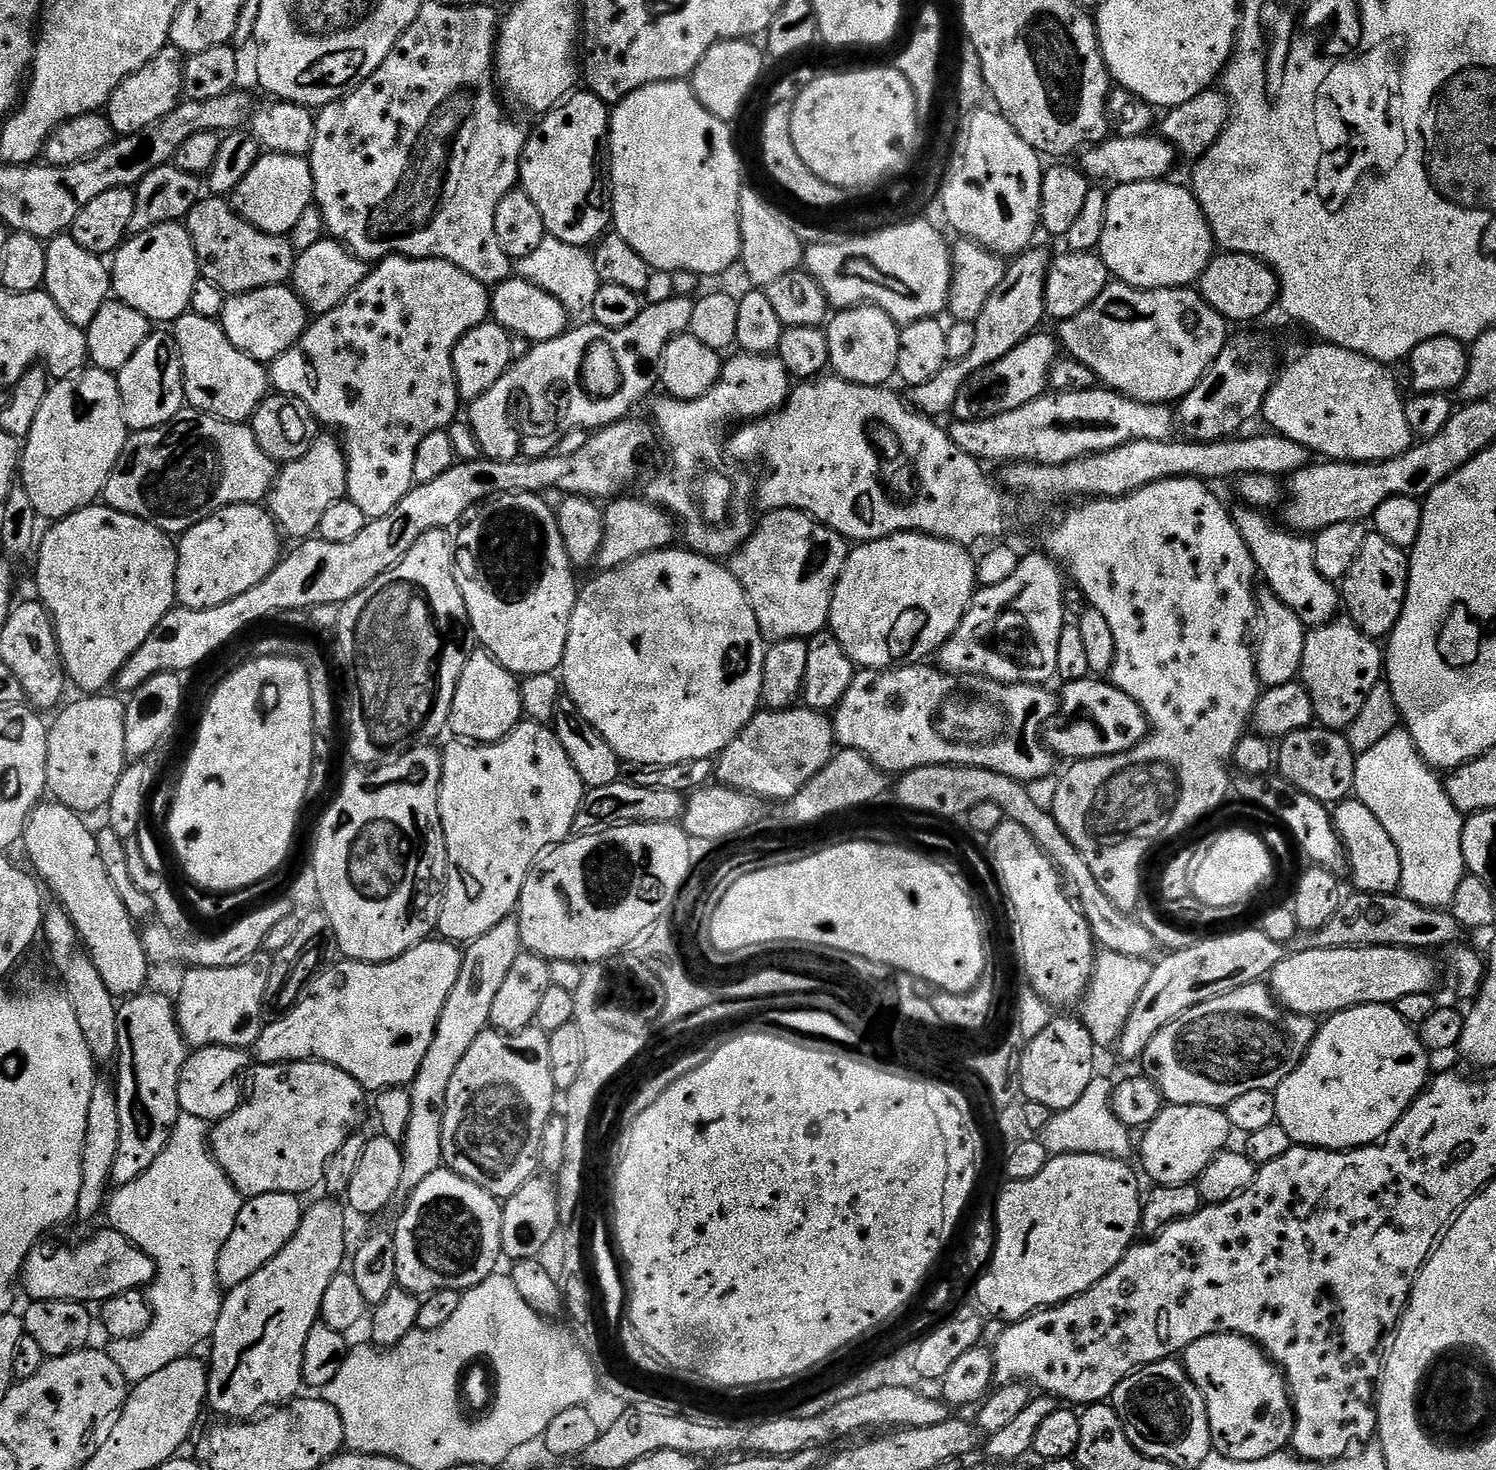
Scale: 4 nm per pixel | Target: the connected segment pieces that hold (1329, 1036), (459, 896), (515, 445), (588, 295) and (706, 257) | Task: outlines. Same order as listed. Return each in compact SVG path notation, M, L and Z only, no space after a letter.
M1363 1004L1341 1012L1333 1012L1317 1027L1314 1042L1308 1053L1302 1058L1300 1065L1276 1088L1276 1105L1278 1106L1276 1123L1282 1126L1282 1130L1286 1130L1286 1134L1290 1134L1293 1145L1305 1148L1329 1148L1335 1152L1346 1152L1349 1148L1365 1148L1367 1144L1378 1144L1388 1135L1389 1130L1404 1117L1408 1107L1420 1097L1421 1092L1427 1088L1430 1079L1428 1059L1430 1059L1430 1053L1421 1042L1419 1031L1413 1025L1407 1024L1402 1018L1402 1014L1398 1014L1398 1010L1393 1005Z
M525 719L517 724L516 729L506 734L493 744L474 744L471 742L452 742L447 749L443 749L442 774L440 775L440 817L442 818L442 830L446 838L446 854L448 855L448 879L444 881L444 894L440 905L440 922L438 932L443 939L449 942L471 942L482 938L486 930L492 930L498 922L507 920L516 911L516 905L520 903L522 886L526 882L528 872L541 855L564 843L574 832L574 818L578 814L578 806L582 802L586 791L582 778L578 778L578 770L570 766L570 758L566 758L566 750L562 750L562 742L558 742L556 733L548 724L537 724L535 720Z
M674 295L666 298L666 302L658 302L657 304L648 304L641 307L638 318L634 318L634 322L630 322L630 326L607 328L595 322L587 322L588 324L582 325L581 328L576 328L576 326L569 327L568 331L553 340L547 340L541 344L533 343L530 354L526 354L526 358L515 361L511 368L505 370L502 378L498 378L498 382L494 382L494 386L490 386L490 390L482 393L477 400L471 401L469 408L472 409L468 412L468 420L472 423L472 432L476 435L477 446L484 451L481 453L490 460L519 460L521 457L535 458L537 456L547 456L555 453L558 442L563 436L570 434L570 430L574 430L575 428L599 430L607 425L616 423L618 420L625 419L631 413L628 411L639 400L646 399L645 401L647 401L653 395L652 387L657 387L660 378L660 359L664 356L664 347L668 345L669 340L673 340L676 336L683 336L688 332L688 323L690 322L693 303L693 297Z
M545 235L542 243L531 254L526 254L526 258L515 261L514 272L519 279L558 298L569 314L587 313L594 302L594 294L598 294L601 286L598 270L594 270L592 252L588 248L579 248L549 235Z
M664 80L660 84L651 84L630 94L615 105L610 116L610 135L607 147L610 149L610 203L612 206L612 224L615 235L626 238L638 254L647 262L649 268L658 272L677 272L690 270L701 278L716 276L724 272L740 259L740 156L736 153L736 144L732 141L732 132L725 121L719 120L710 110L698 102L691 83L684 80Z

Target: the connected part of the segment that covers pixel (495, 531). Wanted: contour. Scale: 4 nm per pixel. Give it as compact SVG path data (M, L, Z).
M530 492L501 494L485 503L455 533L454 555L456 585L462 590L468 624L480 639L479 647L518 678L555 673L564 662L570 618L578 595L577 573L566 554L555 511L546 506L543 498Z

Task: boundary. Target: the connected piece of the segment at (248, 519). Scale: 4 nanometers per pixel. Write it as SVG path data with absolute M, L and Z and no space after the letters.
M235 504L220 508L210 518L195 524L178 540L178 574L176 575L176 598L186 608L213 608L222 606L238 594L246 594L250 586L258 586L276 569L282 559L280 552L282 533L267 507L260 504Z

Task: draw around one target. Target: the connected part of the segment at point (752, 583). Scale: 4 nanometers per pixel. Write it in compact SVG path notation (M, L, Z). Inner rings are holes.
M796 508L768 510L763 515L760 525L756 524L747 539L732 553L732 573L748 595L748 605L754 610L754 618L758 618L758 630L765 642L774 645L783 640L807 640L828 628L830 602L844 563L848 561L849 541Z

